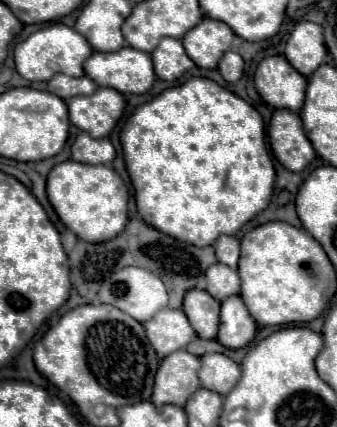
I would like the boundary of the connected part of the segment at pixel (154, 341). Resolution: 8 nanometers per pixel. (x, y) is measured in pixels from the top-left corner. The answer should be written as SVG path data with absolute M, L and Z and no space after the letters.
M170 308L158 312L152 320L144 322L144 330L148 342L152 344L152 348L156 348L158 358L186 348L196 338L196 332L184 312Z

